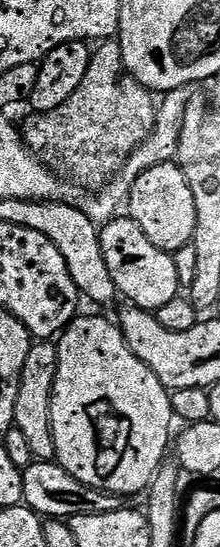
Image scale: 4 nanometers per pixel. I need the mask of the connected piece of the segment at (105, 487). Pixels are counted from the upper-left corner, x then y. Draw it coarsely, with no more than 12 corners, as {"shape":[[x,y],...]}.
{"shape":[[111,318],[61,334],[54,456],[104,493],[145,494],[170,393]]}

